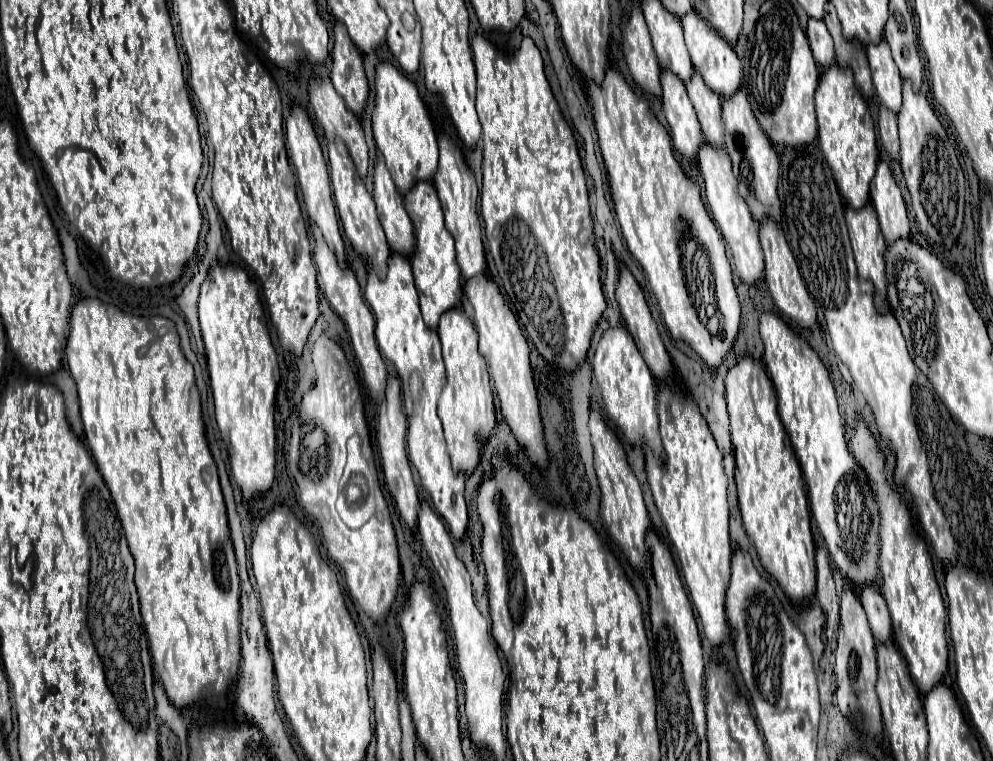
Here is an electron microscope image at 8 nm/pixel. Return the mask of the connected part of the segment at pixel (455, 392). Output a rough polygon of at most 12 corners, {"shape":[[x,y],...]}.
{"shape":[[461,307],[437,333],[453,471],[469,475],[497,423],[487,363]]}

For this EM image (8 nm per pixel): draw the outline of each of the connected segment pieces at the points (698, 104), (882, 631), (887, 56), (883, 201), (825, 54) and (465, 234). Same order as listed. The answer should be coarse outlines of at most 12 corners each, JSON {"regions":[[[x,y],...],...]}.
{"regions":[[[699,73],[685,83],[701,131],[711,147],[723,147],[721,97]],[[875,585],[863,587],[859,599],[875,641],[891,639],[891,617]],[[883,39],[867,45],[873,85],[883,107],[901,107],[901,75]],[[885,161],[871,205],[889,245],[909,235],[905,201]],[[809,19],[807,39],[819,67],[835,63],[833,39],[823,21]],[[439,135],[437,189],[465,279],[485,271],[477,183]]]}

